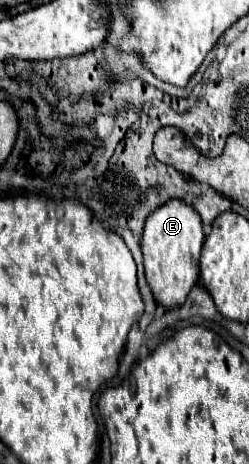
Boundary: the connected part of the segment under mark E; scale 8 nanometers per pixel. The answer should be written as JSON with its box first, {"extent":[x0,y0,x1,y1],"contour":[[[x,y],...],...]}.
{"extent":[141,199,205,309],"contour":[[[181,199],[167,201],[147,217],[141,237],[141,249],[145,257],[143,263],[145,263],[147,283],[159,305],[173,309],[179,307],[179,303],[185,303],[189,291],[199,279],[199,253],[203,241],[205,233],[201,217],[191,205],[187,205]]]}

